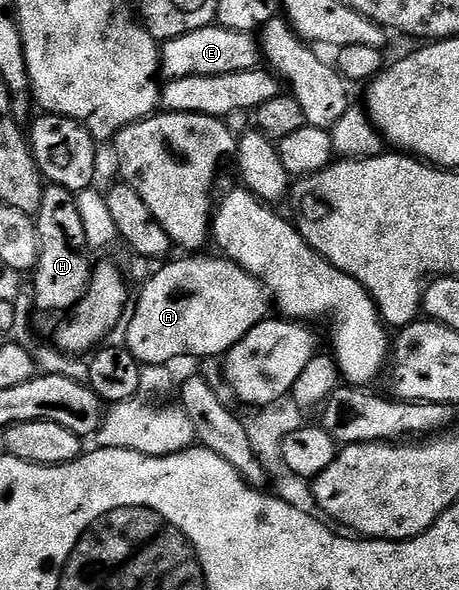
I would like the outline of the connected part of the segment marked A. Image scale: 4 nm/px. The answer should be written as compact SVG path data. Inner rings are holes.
M181 256L178 262L169 260L162 270L157 270L145 282L141 295L136 295L131 317L124 327L125 339L123 345L135 356L135 360L149 368L161 368L165 362L173 362L176 358L213 358L224 356L227 351L251 328L266 321L271 310L271 298L264 286L250 276L246 270L239 268L234 262L224 256L217 258L201 258L205 256Z

